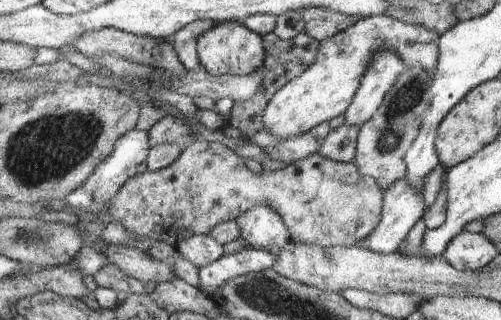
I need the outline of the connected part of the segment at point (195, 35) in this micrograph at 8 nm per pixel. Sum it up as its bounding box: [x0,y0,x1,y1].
[172,21,217,71]

